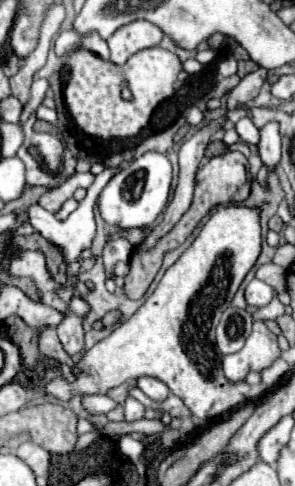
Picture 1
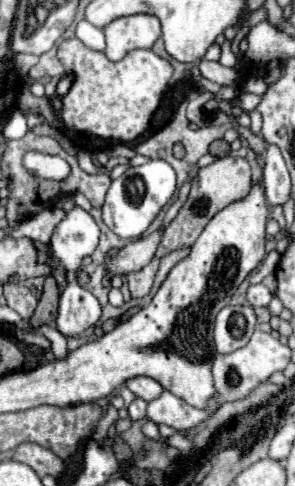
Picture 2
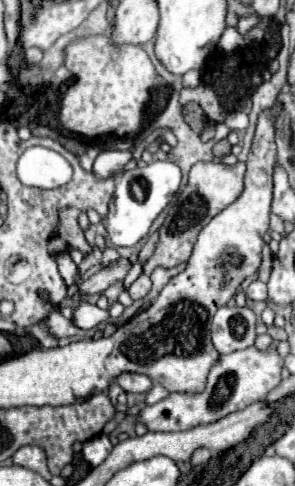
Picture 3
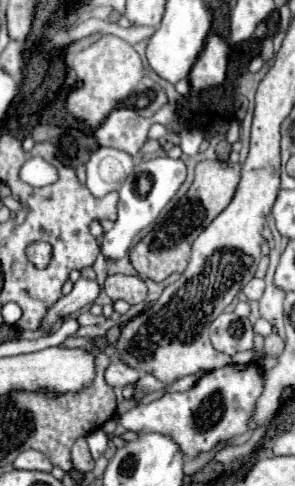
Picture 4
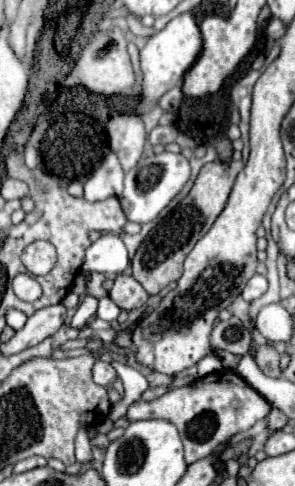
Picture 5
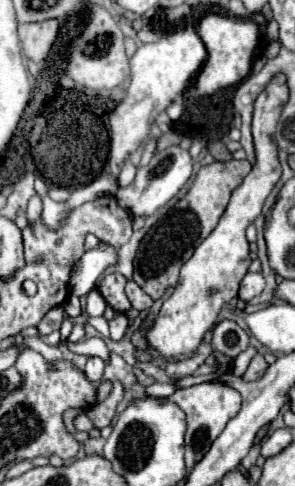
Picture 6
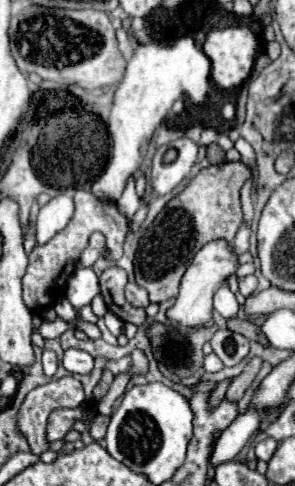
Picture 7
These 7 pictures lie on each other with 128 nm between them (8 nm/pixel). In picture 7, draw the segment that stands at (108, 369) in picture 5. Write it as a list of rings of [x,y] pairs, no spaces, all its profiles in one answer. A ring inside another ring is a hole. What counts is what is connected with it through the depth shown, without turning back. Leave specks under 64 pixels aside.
[[[66,350],[64,352],[64,368],[72,374],[90,374],[92,368],[94,368],[94,358],[88,354],[88,352],[82,352],[82,350]]]

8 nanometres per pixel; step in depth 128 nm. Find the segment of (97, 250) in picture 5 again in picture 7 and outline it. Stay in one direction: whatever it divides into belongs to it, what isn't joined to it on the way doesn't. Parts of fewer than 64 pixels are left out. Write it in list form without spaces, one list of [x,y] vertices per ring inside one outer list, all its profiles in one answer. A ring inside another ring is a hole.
[[[76,268],[66,284],[66,298],[68,302],[80,310],[82,306],[90,304],[92,298],[100,292],[98,276],[92,268]]]

